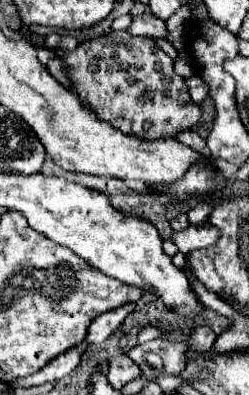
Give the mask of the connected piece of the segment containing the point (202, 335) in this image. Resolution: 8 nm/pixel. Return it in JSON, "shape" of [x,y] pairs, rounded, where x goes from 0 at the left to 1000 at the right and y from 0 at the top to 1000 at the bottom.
{"shape":[[[827,820],[819,825],[787,825],[771,851],[747,856],[747,866],[763,871],[771,891],[835,891],[851,881],[851,871],[867,866],[867,846]]]}

